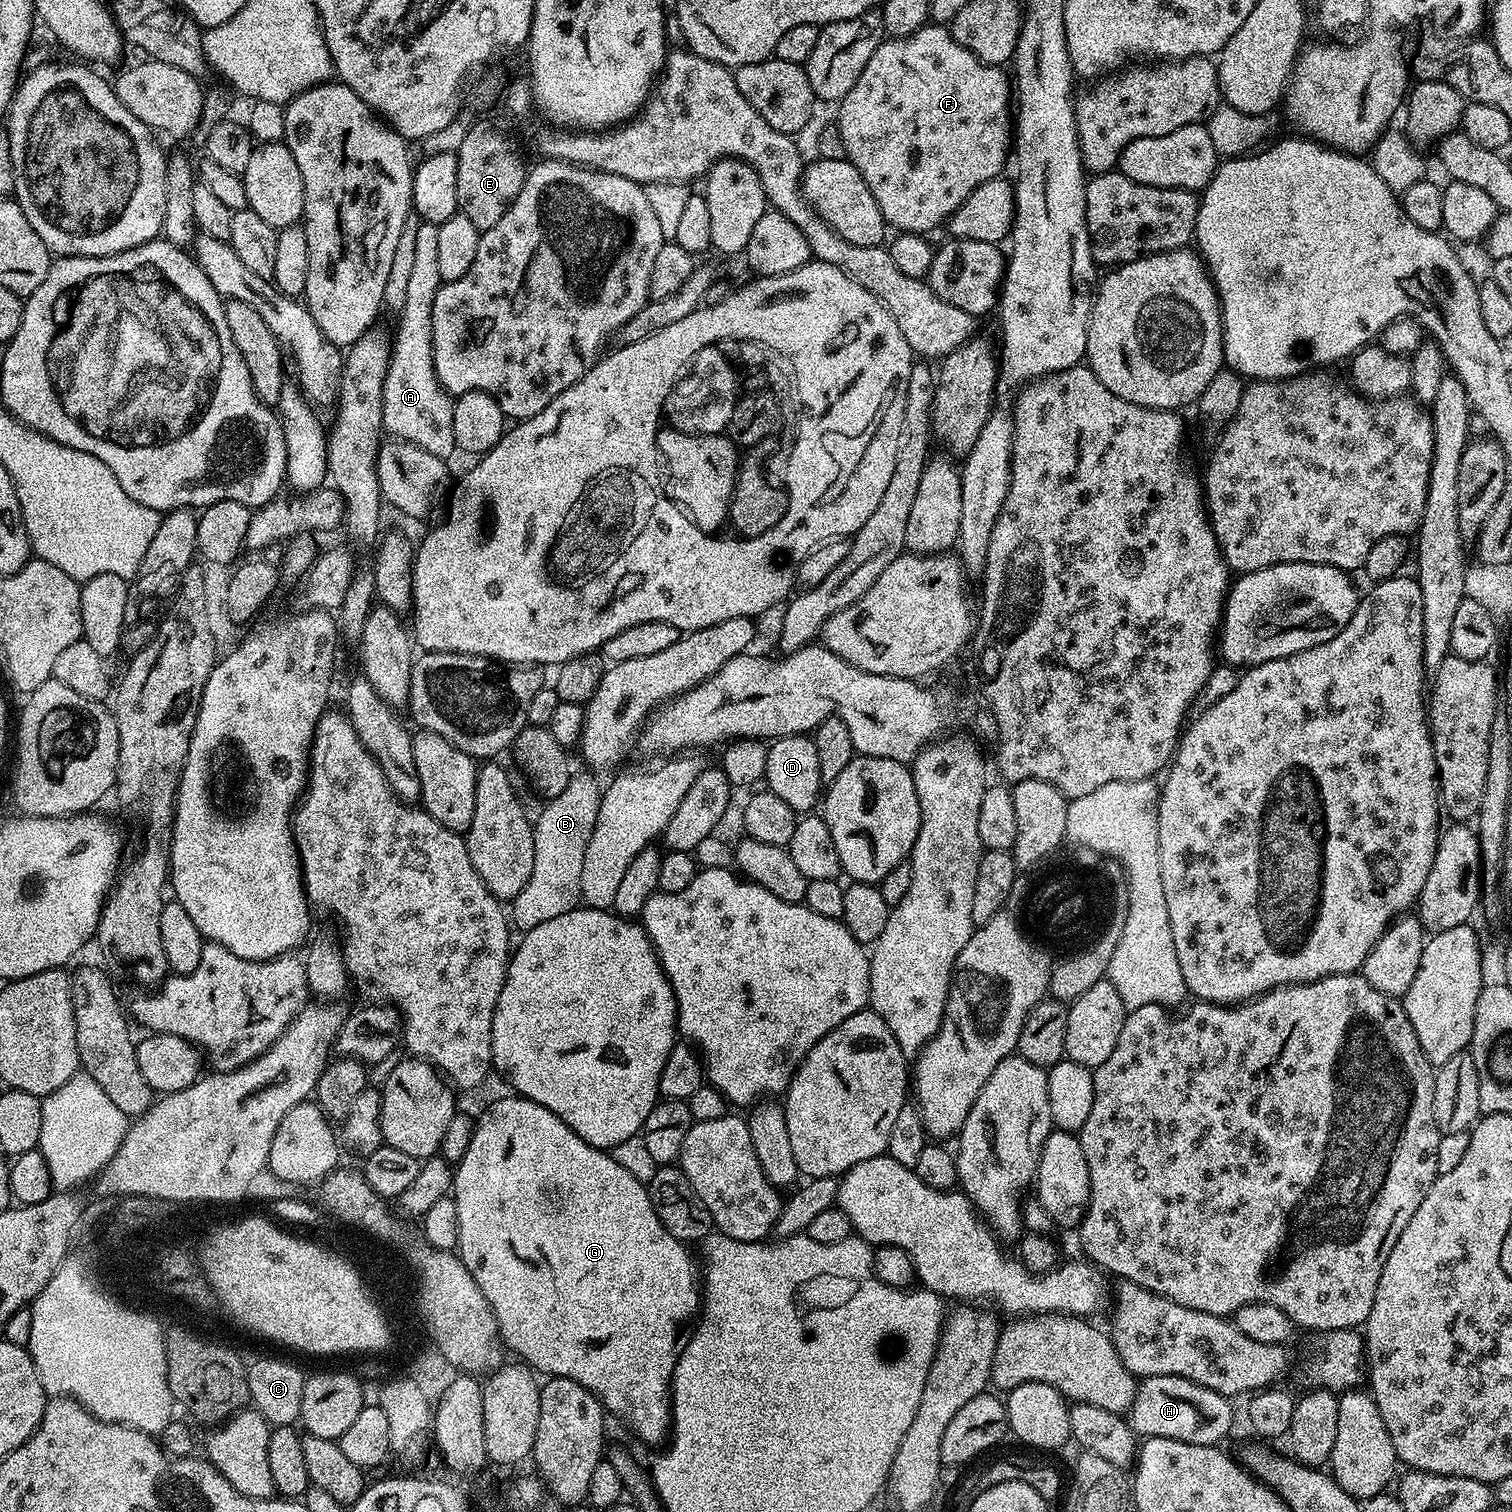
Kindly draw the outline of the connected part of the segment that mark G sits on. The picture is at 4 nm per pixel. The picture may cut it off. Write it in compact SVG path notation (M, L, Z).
M511 1094L512 1096L504 1096L501 1100L496 1100L484 1113L481 1114L480 1120L475 1121L470 1144L466 1146L466 1152L462 1154L459 1164L455 1165L454 1175L450 1195L456 1203L458 1210L458 1255L462 1263L466 1266L466 1270L470 1270L470 1274L474 1278L474 1282L478 1282L478 1290L482 1290L482 1294L486 1298L486 1302L492 1307L492 1313L496 1319L496 1325L500 1331L500 1338L503 1347L509 1353L512 1352L513 1357L519 1358L529 1368L537 1373L543 1374L545 1377L561 1376L566 1379L573 1379L578 1385L584 1386L590 1394L600 1400L603 1407L609 1413L612 1412L620 1420L625 1420L632 1427L632 1432L644 1444L660 1444L663 1445L669 1439L670 1429L672 1426L672 1375L674 1374L674 1366L678 1362L678 1358L682 1354L682 1350L686 1346L689 1336L692 1334L693 1327L700 1315L702 1307L702 1276L698 1271L698 1264L692 1261L692 1252L685 1241L674 1238L674 1234L670 1234L670 1230L666 1230L666 1226L662 1226L662 1222L658 1218L658 1214L654 1214L654 1206L650 1202L650 1194L648 1193L648 1185L645 1181L634 1178L634 1174L630 1174L622 1166L618 1166L618 1162L614 1162L614 1158L603 1148L595 1148L586 1143L578 1134L574 1134L574 1130L570 1130L570 1126L566 1126L554 1115L550 1110L546 1110L546 1106L538 1106L538 1102L533 1100L525 1100L519 1094Z

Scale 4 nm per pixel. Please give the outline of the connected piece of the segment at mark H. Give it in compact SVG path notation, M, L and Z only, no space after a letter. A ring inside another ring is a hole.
M1146 1376L1139 1381L1136 1397L1126 1413L1137 1437L1174 1438L1198 1446L1213 1446L1232 1428L1233 1401L1206 1386L1198 1386L1181 1376Z

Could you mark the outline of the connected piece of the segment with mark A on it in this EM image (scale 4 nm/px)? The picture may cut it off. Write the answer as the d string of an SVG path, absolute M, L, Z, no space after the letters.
M421 222L418 226L418 230L416 231L418 234L418 238L416 239L416 248L415 248L415 257L414 257L414 266L412 267L410 283L408 283L408 289L406 290L406 302L404 303L403 307L399 309L398 316L400 316L400 329L396 332L396 340L394 336L394 341L391 343L392 345L392 360L388 364L388 373L386 374L386 382L384 383L384 389L382 390L382 418L384 419L384 432L391 434L393 437L402 439L402 440L409 440L410 442L414 442L418 446L422 446L422 450L430 450L430 454L434 454L435 456L443 456L445 458L451 457L451 452L455 453L457 451L456 443L454 442L454 410L452 409L454 400L453 397L449 396L447 392L445 392L444 388L438 382L438 374L434 370L434 354L432 353L432 311L434 310L434 294L438 294L442 287L442 281L440 275L438 274L438 230L436 229L435 224L429 224L427 222Z

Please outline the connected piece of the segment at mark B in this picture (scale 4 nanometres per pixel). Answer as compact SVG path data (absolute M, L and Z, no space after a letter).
M583 771L571 775L562 793L549 799L533 821L534 867L530 881L526 882L510 906L511 921L521 931L528 931L551 918L558 918L581 903L582 862L585 860L590 834L597 822L602 795L602 786L597 782L599 779L591 771Z

